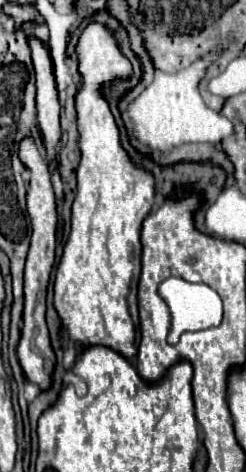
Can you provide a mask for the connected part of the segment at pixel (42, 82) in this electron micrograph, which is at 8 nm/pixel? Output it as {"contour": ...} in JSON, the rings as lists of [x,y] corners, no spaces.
{"contour":[[[30,39],[32,47],[32,61],[36,71],[36,109],[38,109],[38,125],[44,139],[44,149],[48,159],[54,157],[54,147],[60,139],[60,101],[58,101],[58,89],[54,81],[52,71],[52,59],[50,53],[44,49],[44,45],[38,39]]]}

